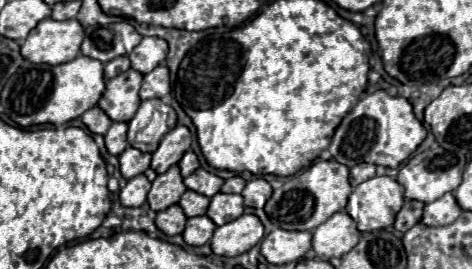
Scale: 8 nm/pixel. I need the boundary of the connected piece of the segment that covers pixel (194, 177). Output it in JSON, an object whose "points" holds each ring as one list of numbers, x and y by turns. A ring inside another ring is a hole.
{"points":[[198,168,196,172,192,172,190,176,184,178,184,184,186,184,186,188,190,188,190,190,194,190,194,192,212,198,214,194,220,192,224,180,222,180,220,176,216,176,216,174,206,172,204,168]]}

